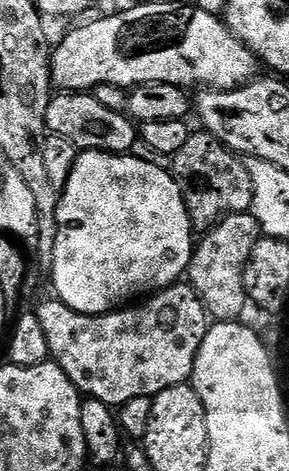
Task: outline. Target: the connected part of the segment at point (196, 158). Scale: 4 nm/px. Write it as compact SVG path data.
M193 131L186 138L182 150L172 157L172 176L182 190L186 210L196 230L207 230L218 220L232 212L247 212L254 198L254 182L250 170L246 170L244 160L221 140L206 131Z

